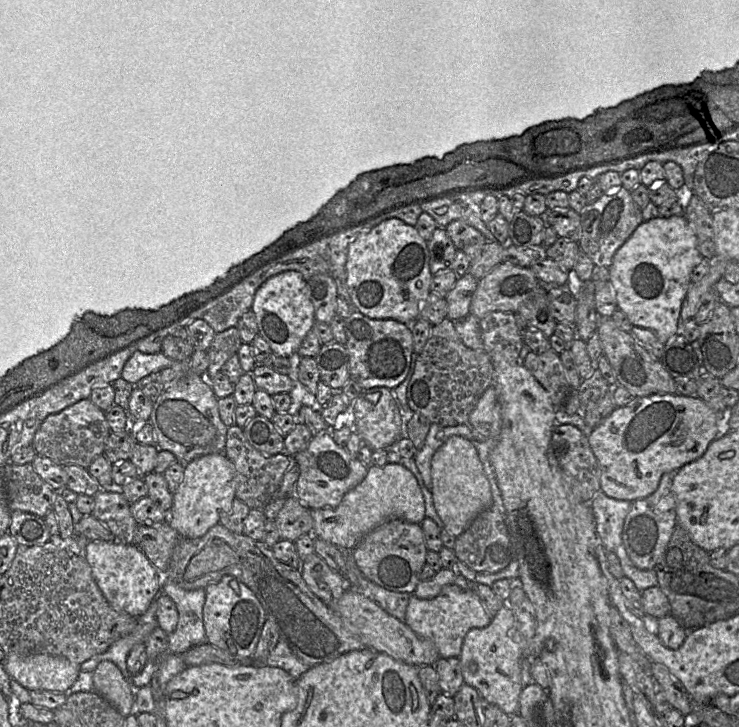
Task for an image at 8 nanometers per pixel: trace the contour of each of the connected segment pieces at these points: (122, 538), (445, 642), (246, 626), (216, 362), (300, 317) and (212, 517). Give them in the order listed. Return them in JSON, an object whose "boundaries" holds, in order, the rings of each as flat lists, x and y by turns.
{"boundaries":[[[112,483,93,495,93,517,106,525,115,541,134,545,138,523,130,512,130,504,122,494,122,487]],[[455,584,446,586,433,599,423,600,412,595,406,610,404,623,418,636,435,645,440,658,459,658,466,634,471,629,483,629,490,625,492,616,476,593]],[[223,576,205,588,203,625,206,643,226,651,239,660,251,660,259,641,265,613,253,593,233,576]],[[235,327,214,335,207,350,208,367,206,374,214,374,221,371,227,359,237,353,243,342]],[[295,271,281,272,263,281,255,291,251,312,256,320,258,335,266,341,271,352,280,357,296,354,316,322,306,281]],[[224,453,208,454,198,457,183,465,183,478,176,492,173,494,170,510,163,511,165,520,174,528,181,538,198,538,208,529,215,526,222,516,227,515,232,507,236,494,236,475,232,462]]]}

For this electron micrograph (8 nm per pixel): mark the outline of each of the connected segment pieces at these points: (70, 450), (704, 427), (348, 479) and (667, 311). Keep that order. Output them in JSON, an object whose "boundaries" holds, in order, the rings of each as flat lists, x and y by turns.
{"boundaries":[[[83,399,47,416,36,430,31,446,38,455,58,465,77,465,87,469,97,456,103,454,110,433,105,412,90,399]],[[652,394,636,397,627,406,616,407,588,435,601,471,601,491,616,500,636,501,650,496,657,490,665,473,676,472,705,453,717,436,717,419,718,413,696,395]],[[329,433,312,437,307,447,292,460,299,467,299,477,291,497,309,510,337,507,344,495,362,482,368,472,358,460,350,457,345,447,336,445]],[[684,216,656,217,642,222,614,253,608,267,607,285,612,290,617,309,627,316,632,326,651,330,665,345,677,334,681,306,690,286,690,276,701,259,696,235]]]}

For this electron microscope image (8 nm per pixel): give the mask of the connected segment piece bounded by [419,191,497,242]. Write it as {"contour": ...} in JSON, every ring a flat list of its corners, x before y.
{"contour":[[496,191,460,193,460,195,422,203,419,206,422,212,433,218,439,228,445,228,453,221,463,221,478,230,488,242,497,242,481,220,479,208,483,196,487,197,494,192]]}

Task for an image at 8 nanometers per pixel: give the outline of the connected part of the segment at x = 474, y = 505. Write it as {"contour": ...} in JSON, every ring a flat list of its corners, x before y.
{"contour":[[459,436,448,438,435,452,431,460,434,507,447,533,459,537,473,520,492,505,489,481,474,446]]}

